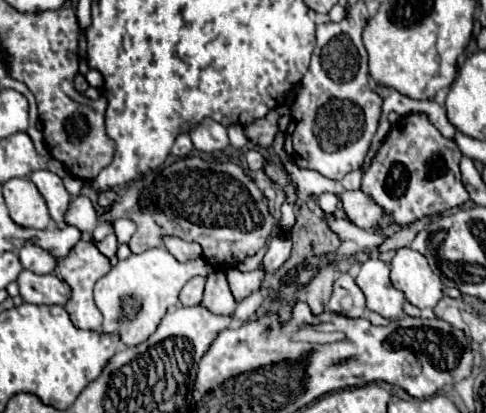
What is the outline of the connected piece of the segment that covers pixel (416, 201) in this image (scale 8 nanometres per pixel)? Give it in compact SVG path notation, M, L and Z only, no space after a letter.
M410 113L392 125L382 147L372 159L370 169L362 177L362 189L400 225L414 223L436 213L448 213L464 207L468 201L458 169L460 157L462 153L458 145L444 139L426 115Z

